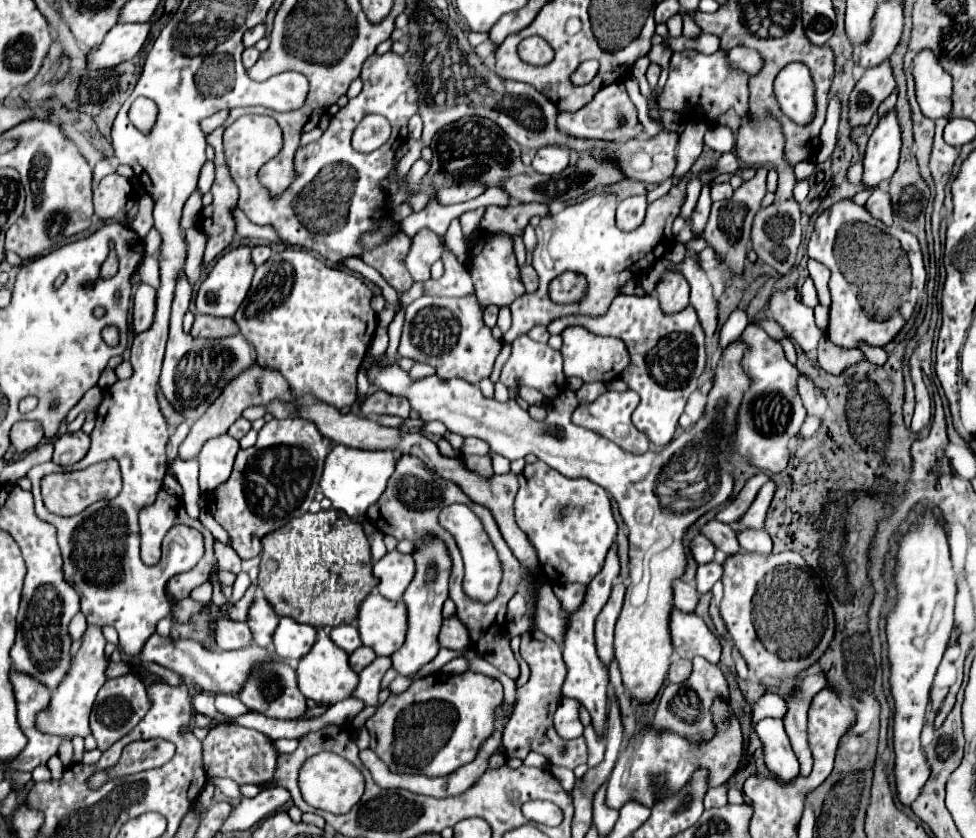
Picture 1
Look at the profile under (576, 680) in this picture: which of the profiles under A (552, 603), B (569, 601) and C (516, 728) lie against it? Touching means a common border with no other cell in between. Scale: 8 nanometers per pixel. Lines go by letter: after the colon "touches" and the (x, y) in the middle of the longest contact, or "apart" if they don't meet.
A: touches (567, 628)
B: touches (583, 604)
C: touches (566, 670)

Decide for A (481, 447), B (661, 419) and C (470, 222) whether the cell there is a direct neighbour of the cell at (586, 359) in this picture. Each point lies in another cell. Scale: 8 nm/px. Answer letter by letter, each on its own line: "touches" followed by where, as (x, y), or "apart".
A: apart
B: touches (605, 336)
C: apart

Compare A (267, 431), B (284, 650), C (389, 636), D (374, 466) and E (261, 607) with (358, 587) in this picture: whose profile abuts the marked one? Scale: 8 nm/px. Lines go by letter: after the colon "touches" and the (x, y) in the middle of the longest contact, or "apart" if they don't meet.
A: touches (277, 529)
B: touches (298, 621)
C: touches (361, 604)
D: touches (344, 514)
E: touches (269, 603)

